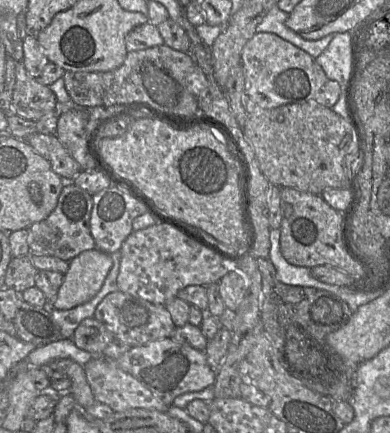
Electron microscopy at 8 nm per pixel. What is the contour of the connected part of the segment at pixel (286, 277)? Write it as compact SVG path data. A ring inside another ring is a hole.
M270 229L270 259L280 282L291 286L312 287L329 292L331 284L323 283L311 274L308 267L289 264L280 250L280 229Z

